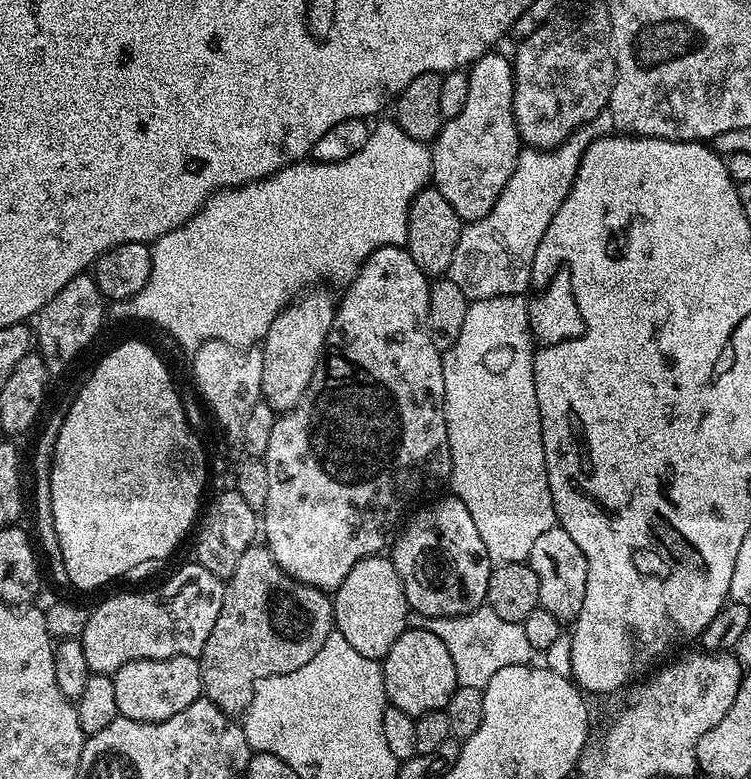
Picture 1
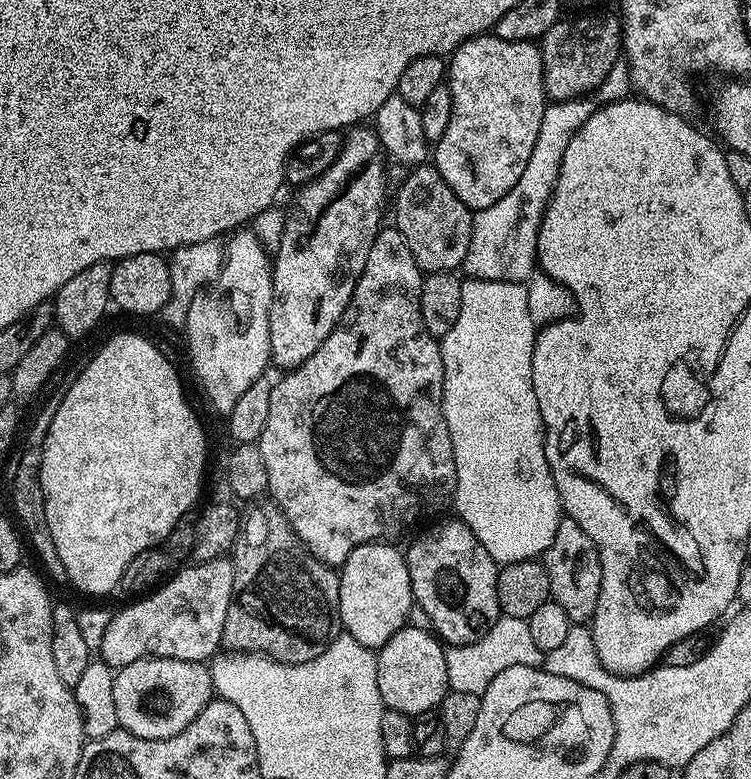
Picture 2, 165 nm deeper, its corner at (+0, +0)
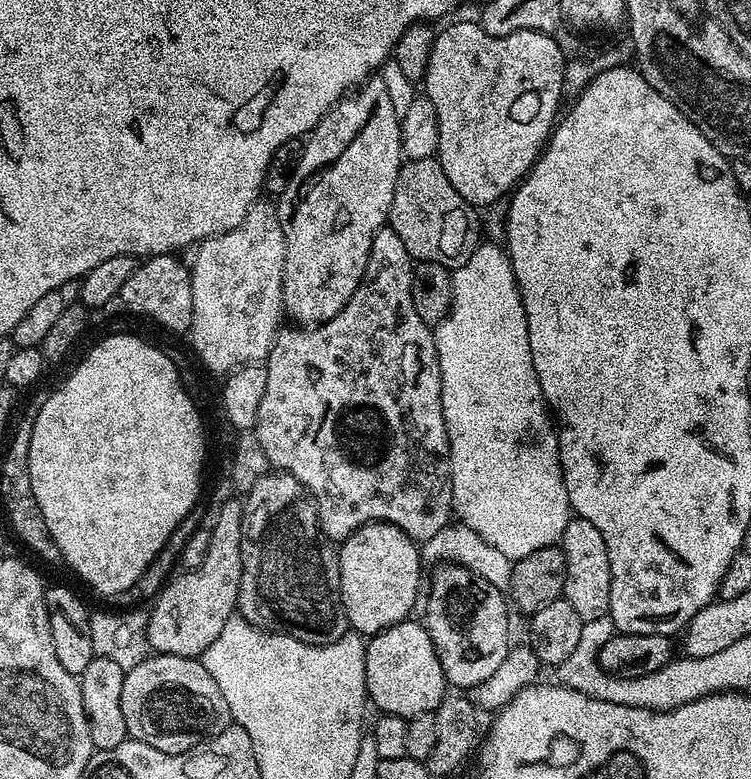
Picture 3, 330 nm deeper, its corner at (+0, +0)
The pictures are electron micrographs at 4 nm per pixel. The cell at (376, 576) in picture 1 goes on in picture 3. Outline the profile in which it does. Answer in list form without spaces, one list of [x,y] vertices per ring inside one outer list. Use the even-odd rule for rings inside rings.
[[[379,522],[366,524],[363,528],[359,528],[357,532],[353,532],[347,540],[343,541],[339,548],[339,603],[342,605],[344,616],[347,617],[347,623],[360,634],[383,632],[385,628],[401,623],[411,613],[415,594],[422,583],[422,577],[420,577],[421,549],[399,528],[392,524]]]

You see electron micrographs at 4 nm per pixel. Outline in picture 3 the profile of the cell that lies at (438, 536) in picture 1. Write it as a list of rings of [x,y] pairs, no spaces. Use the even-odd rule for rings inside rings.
[[[437,568],[440,569],[430,578],[429,608],[426,615],[428,637],[436,645],[436,656],[444,671],[445,681],[451,687],[452,684],[456,687],[453,689],[471,690],[490,679],[508,656],[509,609],[505,597],[500,597],[495,587],[477,578],[467,568]]]

